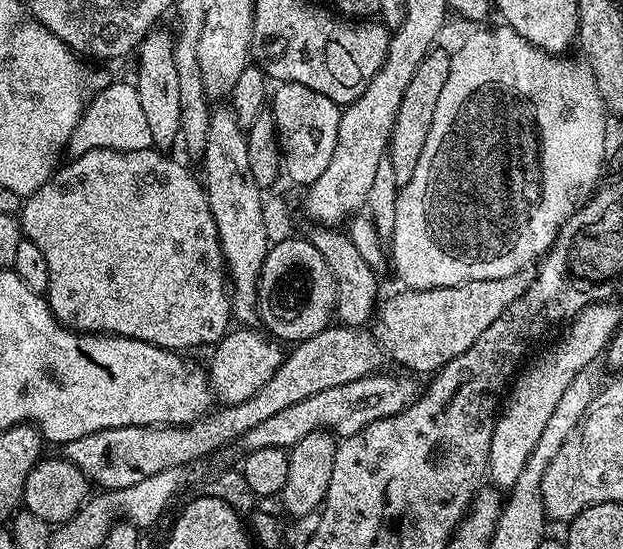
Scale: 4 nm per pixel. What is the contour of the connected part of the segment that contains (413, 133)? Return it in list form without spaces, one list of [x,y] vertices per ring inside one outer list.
[[[435,48],[427,52],[424,60],[412,75],[412,81],[404,92],[404,100],[400,100],[400,112],[396,112],[396,124],[392,124],[388,161],[392,164],[392,172],[396,175],[399,188],[412,180],[412,172],[416,172],[416,164],[420,164],[420,152],[424,152],[424,144],[428,140],[428,131],[432,128],[432,116],[436,116],[436,104],[440,101],[440,92],[448,80],[451,51]]]

